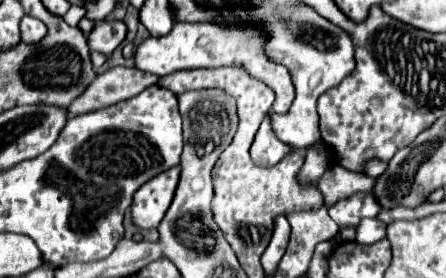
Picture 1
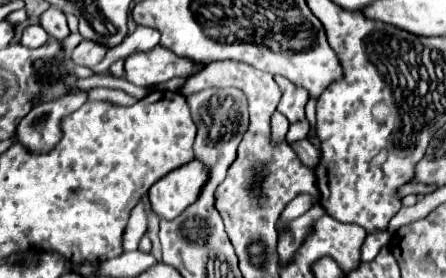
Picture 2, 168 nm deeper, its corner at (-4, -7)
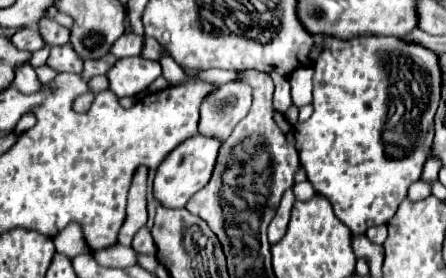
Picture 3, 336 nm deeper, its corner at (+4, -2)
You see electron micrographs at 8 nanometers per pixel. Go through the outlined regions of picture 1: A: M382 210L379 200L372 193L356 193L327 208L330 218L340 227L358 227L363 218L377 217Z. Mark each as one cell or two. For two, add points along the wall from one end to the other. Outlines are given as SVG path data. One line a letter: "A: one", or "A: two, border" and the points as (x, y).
A: one

